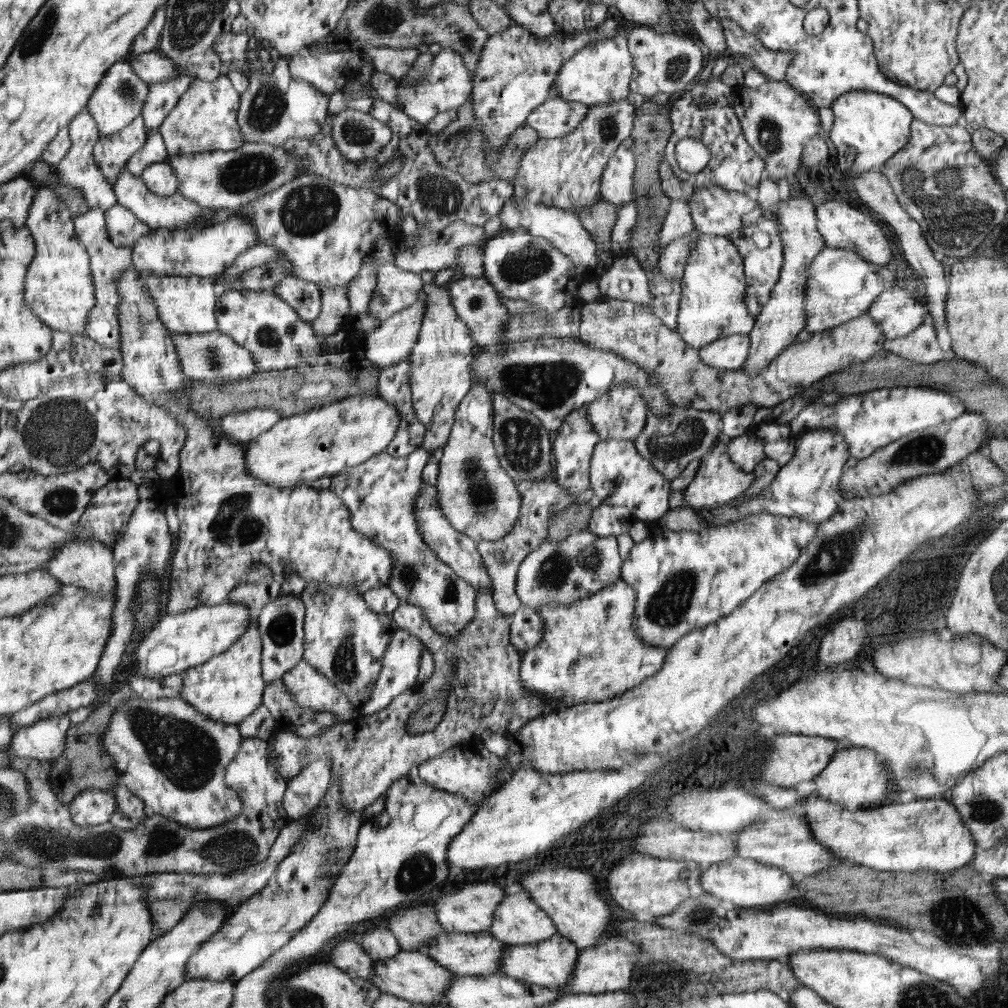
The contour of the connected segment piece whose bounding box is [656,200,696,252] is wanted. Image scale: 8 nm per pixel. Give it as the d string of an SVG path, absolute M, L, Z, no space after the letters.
M672 200L656 242L656 248L662 252L670 241L692 233L695 224L691 218L691 207L684 200Z

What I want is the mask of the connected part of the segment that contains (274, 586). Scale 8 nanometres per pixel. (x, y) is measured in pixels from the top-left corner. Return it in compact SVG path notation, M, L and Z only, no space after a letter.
M272 574L256 581L256 583L244 583L228 594L227 601L248 605L252 616L257 617L262 608L281 593L283 579L281 575Z

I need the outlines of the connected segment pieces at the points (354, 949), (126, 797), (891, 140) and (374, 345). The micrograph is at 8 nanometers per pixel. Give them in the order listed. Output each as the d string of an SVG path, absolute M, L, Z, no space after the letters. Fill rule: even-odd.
M352 940L338 941L330 951L330 964L336 965L336 968L343 969L343 972L346 972L348 976L361 982L368 982L369 978L371 978L374 962L362 950L362 946L352 942Z
M120 781L114 783L114 787L112 787L110 792L116 796L116 804L119 805L119 810L112 814L110 823L122 829L130 829L140 825L142 819L148 814L143 800L140 800L138 796Z
M856 90L846 92L830 106L834 122L827 133L838 150L838 163L847 176L856 177L874 168L881 168L910 138L910 125L915 118L900 101L885 94Z
M420 294L415 304L396 312L366 336L362 346L364 358L374 369L382 372L410 356L419 339L424 309L426 296Z

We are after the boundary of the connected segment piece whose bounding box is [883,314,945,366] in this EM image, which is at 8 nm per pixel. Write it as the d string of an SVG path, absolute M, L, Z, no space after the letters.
M926 314L924 322L910 334L892 340L886 339L883 348L922 366L945 359L945 352L938 345L930 314Z

